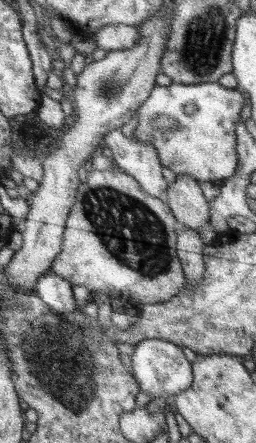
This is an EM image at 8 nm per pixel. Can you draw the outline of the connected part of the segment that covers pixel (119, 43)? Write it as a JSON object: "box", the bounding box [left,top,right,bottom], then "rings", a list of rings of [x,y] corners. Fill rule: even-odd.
{"box":[91,24,140,52],"rings":[[[116,24],[104,26],[96,30],[91,38],[98,48],[111,52],[126,50],[138,44],[140,40],[140,26]]]}

